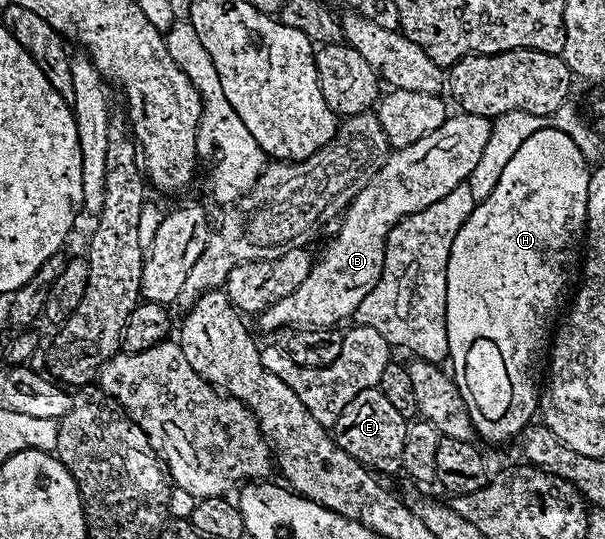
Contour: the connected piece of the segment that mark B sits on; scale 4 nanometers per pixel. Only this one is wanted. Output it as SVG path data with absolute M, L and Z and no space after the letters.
M468 114L450 115L427 138L411 142L411 146L390 151L385 165L363 184L357 195L348 201L345 217L337 237L325 248L325 253L299 282L299 286L287 298L260 313L261 328L276 333L282 328L332 328L340 320L356 317L359 302L371 294L383 274L385 243L389 232L400 220L415 214L451 194L455 186L466 183L479 166L479 158L491 131L487 116Z

